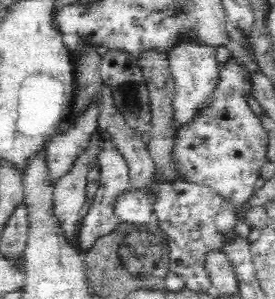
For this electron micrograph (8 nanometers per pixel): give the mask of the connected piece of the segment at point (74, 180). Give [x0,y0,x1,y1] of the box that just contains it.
[52,137,98,246]

